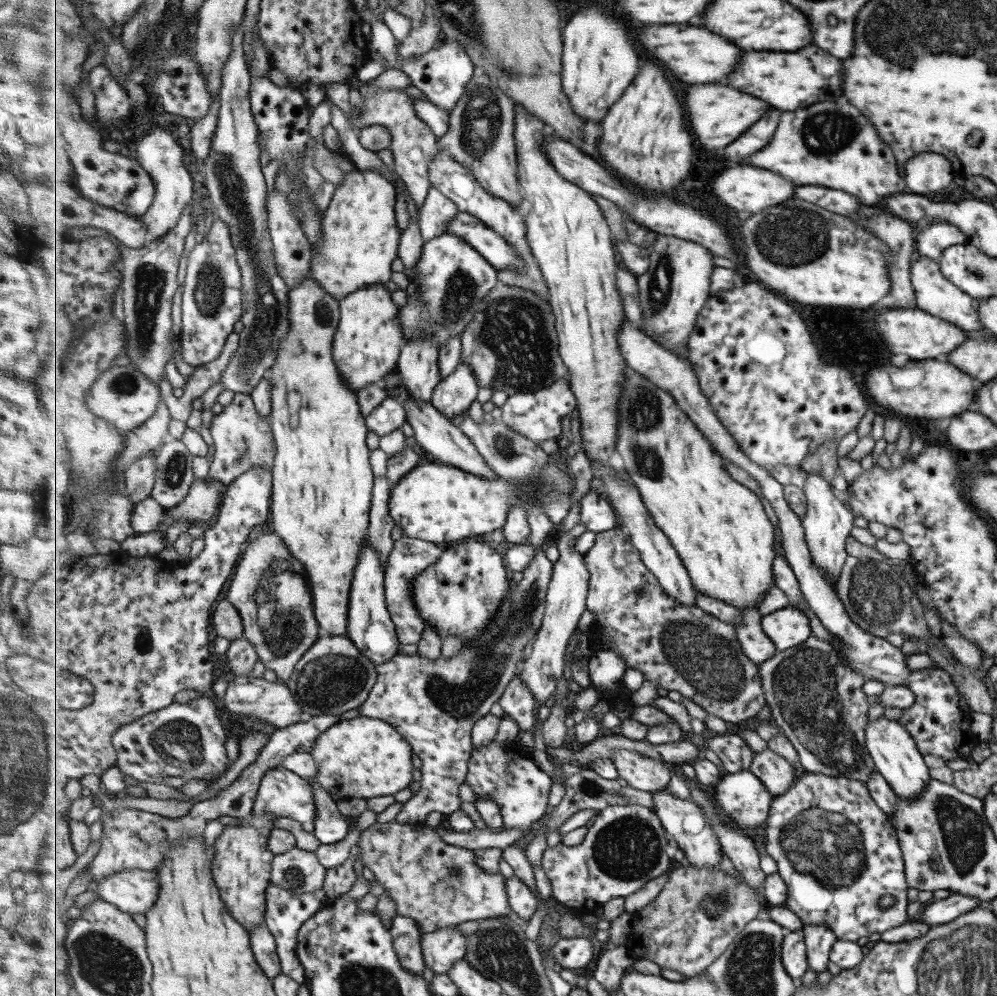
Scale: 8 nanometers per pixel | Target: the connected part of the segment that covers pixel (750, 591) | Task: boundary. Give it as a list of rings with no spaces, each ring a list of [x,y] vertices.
[[[628,367],[625,371],[625,382],[622,386],[625,392],[622,394],[620,404],[620,437],[618,440],[618,450],[624,461],[624,472],[627,477],[638,487],[638,491],[642,494],[644,504],[650,515],[655,519],[657,526],[669,537],[671,544],[678,550],[681,560],[688,568],[693,584],[703,593],[713,598],[718,598],[727,604],[732,604],[738,609],[746,608],[746,606],[759,606],[763,597],[769,592],[770,588],[776,586],[776,574],[774,573],[774,562],[780,555],[778,532],[773,526],[773,522],[769,520],[769,514],[765,512],[763,500],[759,498],[756,491],[737,482],[737,479],[729,474],[727,460],[723,454],[716,451],[716,446],[708,439],[707,434],[692,421],[692,418],[685,414],[683,407],[679,405],[676,398],[667,390],[659,388],[653,384],[651,380],[645,379],[645,376],[637,373],[633,368]]]

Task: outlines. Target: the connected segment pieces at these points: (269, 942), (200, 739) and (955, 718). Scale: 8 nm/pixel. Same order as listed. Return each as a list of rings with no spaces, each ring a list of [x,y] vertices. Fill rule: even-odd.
[[[261,922],[251,930],[252,949],[257,962],[263,967],[265,974],[274,979],[283,973],[283,967],[277,952],[277,941],[274,934]]]
[[[199,697],[181,705],[173,703],[168,709],[149,714],[124,725],[113,736],[117,750],[118,769],[137,781],[163,785],[167,777],[182,777],[185,782],[195,779],[218,778],[229,768],[225,741],[227,730],[221,724],[219,708],[209,697]]]
[[[939,667],[913,669],[909,673],[905,686],[912,693],[913,700],[909,708],[903,709],[903,712],[897,722],[899,722],[901,727],[904,727],[905,731],[907,731],[907,733],[911,736],[917,751],[921,755],[927,754],[937,756],[943,759],[943,761],[970,757],[970,753],[977,746],[980,746],[981,742],[970,730],[969,716],[964,714],[957,705],[958,694],[950,676]]]

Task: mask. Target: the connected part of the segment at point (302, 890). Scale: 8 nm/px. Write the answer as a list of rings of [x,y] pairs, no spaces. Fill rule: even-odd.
[[[293,848],[273,858],[272,882],[295,895],[313,894],[324,888],[328,869],[315,852]]]

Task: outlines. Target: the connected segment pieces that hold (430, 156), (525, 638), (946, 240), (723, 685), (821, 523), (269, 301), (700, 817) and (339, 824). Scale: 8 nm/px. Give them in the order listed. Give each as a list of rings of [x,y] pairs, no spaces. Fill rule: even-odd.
[[[394,88],[393,90],[382,90],[377,96],[368,96],[368,92],[362,92],[361,99],[365,109],[354,110],[347,114],[349,126],[354,130],[364,129],[365,127],[380,124],[392,130],[393,142],[390,145],[394,149],[394,170],[396,174],[404,181],[411,196],[415,200],[416,206],[420,209],[428,197],[432,182],[429,176],[430,164],[436,159],[439,148],[439,138],[431,130],[431,127],[417,116],[414,107],[414,100],[403,92],[403,88]]]
[[[535,501],[527,508],[527,521],[531,528],[529,544],[536,550],[536,557],[527,570],[523,572],[523,579],[517,582],[513,590],[509,591],[504,600],[506,603],[505,612],[500,622],[495,626],[487,638],[478,642],[465,644],[462,651],[450,659],[431,660],[426,656],[421,656],[418,651],[415,655],[403,655],[398,652],[394,658],[377,665],[378,679],[370,692],[369,698],[360,707],[360,715],[367,718],[375,718],[388,724],[392,724],[405,740],[408,740],[415,755],[422,762],[422,780],[415,787],[413,796],[404,803],[395,815],[395,821],[399,824],[413,825],[423,822],[429,812],[440,812],[450,814],[461,808],[461,796],[459,788],[467,779],[469,771],[469,759],[473,753],[473,728],[475,724],[487,717],[493,704],[499,702],[499,698],[504,696],[508,684],[515,678],[517,662],[525,661],[529,655],[531,644],[535,640],[537,633],[543,624],[544,612],[546,611],[546,597],[548,588],[552,581],[554,565],[547,554],[545,548],[549,544],[549,536],[555,530],[555,523],[549,518],[539,501]]]
[[[936,223],[916,230],[913,224],[914,252],[919,256],[925,256],[929,260],[937,262],[943,254],[943,250],[957,244],[966,243],[965,236],[959,228],[950,223]]]
[[[617,527],[613,530],[608,530],[602,533],[598,533],[596,543],[593,548],[586,554],[587,565],[591,576],[591,586],[588,594],[588,610],[596,614],[596,619],[593,627],[588,631],[594,635],[594,638],[601,638],[602,636],[609,636],[614,642],[611,648],[606,650],[612,650],[615,653],[619,653],[627,663],[628,668],[638,668],[643,672],[645,678],[652,680],[654,684],[660,684],[666,690],[676,690],[681,696],[686,696],[707,710],[708,713],[722,719],[727,725],[735,728],[739,725],[739,722],[749,720],[750,718],[757,717],[761,710],[764,710],[767,706],[766,696],[764,693],[763,679],[760,674],[760,665],[753,662],[743,650],[740,639],[738,638],[738,632],[736,626],[732,623],[725,622],[723,619],[719,619],[708,611],[699,608],[695,604],[691,606],[685,606],[676,601],[672,595],[669,595],[667,591],[661,586],[660,579],[652,573],[650,568],[644,563],[644,559],[641,556],[640,550],[632,543],[632,537],[625,529]]]
[[[809,474],[804,486],[808,498],[808,511],[802,520],[806,531],[806,541],[812,554],[813,564],[826,572],[830,578],[837,578],[847,555],[847,538],[853,526],[855,517],[839,503],[836,492],[819,476]]]
[[[242,24],[235,27],[233,29],[233,48],[234,51],[231,53],[230,59],[227,61],[226,67],[222,70],[222,87],[220,88],[220,101],[221,101],[221,110],[220,110],[220,119],[217,127],[216,137],[213,139],[212,144],[212,153],[206,163],[201,166],[201,171],[205,174],[205,184],[207,185],[208,192],[210,193],[210,200],[215,206],[215,217],[221,220],[224,220],[228,223],[229,230],[232,231],[232,242],[236,246],[237,252],[237,262],[240,263],[241,271],[243,272],[244,278],[244,307],[245,314],[242,318],[242,322],[244,328],[239,334],[239,350],[237,350],[237,354],[233,353],[233,360],[231,360],[231,364],[229,364],[229,368],[225,370],[223,373],[223,378],[221,378],[221,382],[223,382],[223,386],[227,388],[227,390],[231,390],[234,393],[245,393],[252,394],[252,392],[256,389],[257,385],[260,385],[262,381],[264,381],[265,377],[269,377],[271,375],[271,370],[275,365],[277,365],[277,357],[281,350],[282,342],[284,338],[289,334],[291,328],[291,319],[289,316],[289,285],[285,282],[285,279],[281,277],[279,271],[277,271],[277,256],[276,251],[272,242],[272,235],[270,234],[270,228],[268,223],[268,209],[267,209],[267,182],[265,182],[265,174],[263,174],[263,170],[261,170],[263,162],[261,162],[261,149],[259,149],[259,125],[257,124],[253,109],[252,109],[252,74],[250,69],[248,68],[248,59],[245,58],[244,51],[244,39],[245,39],[245,28],[243,28]]]
[[[657,791],[653,793],[656,802],[656,813],[660,815],[665,830],[669,836],[675,840],[681,851],[684,852],[685,860],[691,865],[706,868],[706,866],[719,866],[723,860],[723,853],[720,838],[713,828],[712,820],[697,803],[690,798],[681,799],[672,796],[667,791]]]
[[[315,777],[308,778],[308,782],[313,786],[313,795],[316,799],[316,818],[315,836],[322,844],[336,844],[342,840],[351,831],[347,816],[343,816],[337,808],[336,798],[334,798],[323,786],[317,784]]]

